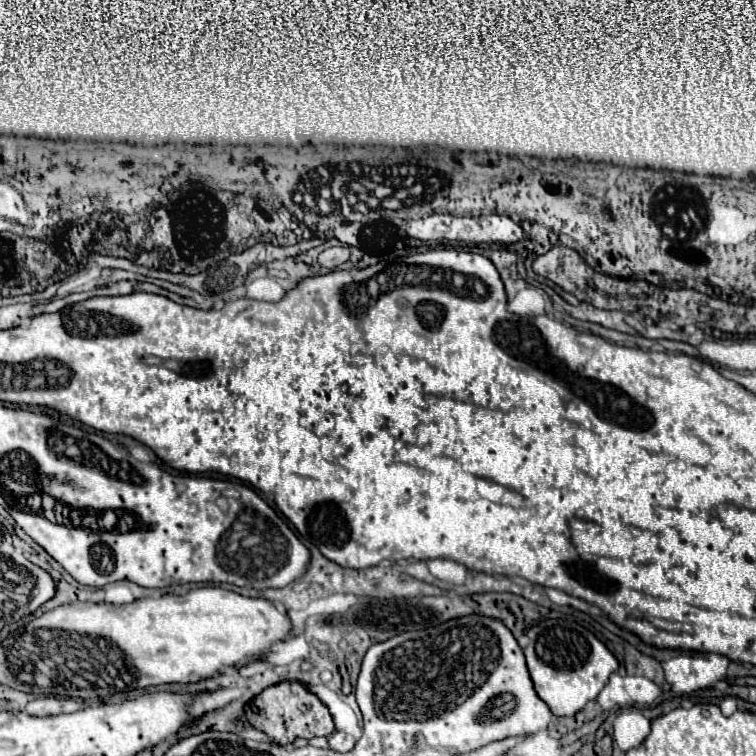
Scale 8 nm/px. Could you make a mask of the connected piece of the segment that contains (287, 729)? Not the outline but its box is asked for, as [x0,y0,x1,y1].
[246,680,334,744]

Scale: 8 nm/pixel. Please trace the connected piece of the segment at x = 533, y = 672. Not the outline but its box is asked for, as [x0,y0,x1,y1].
[524,618,618,716]

